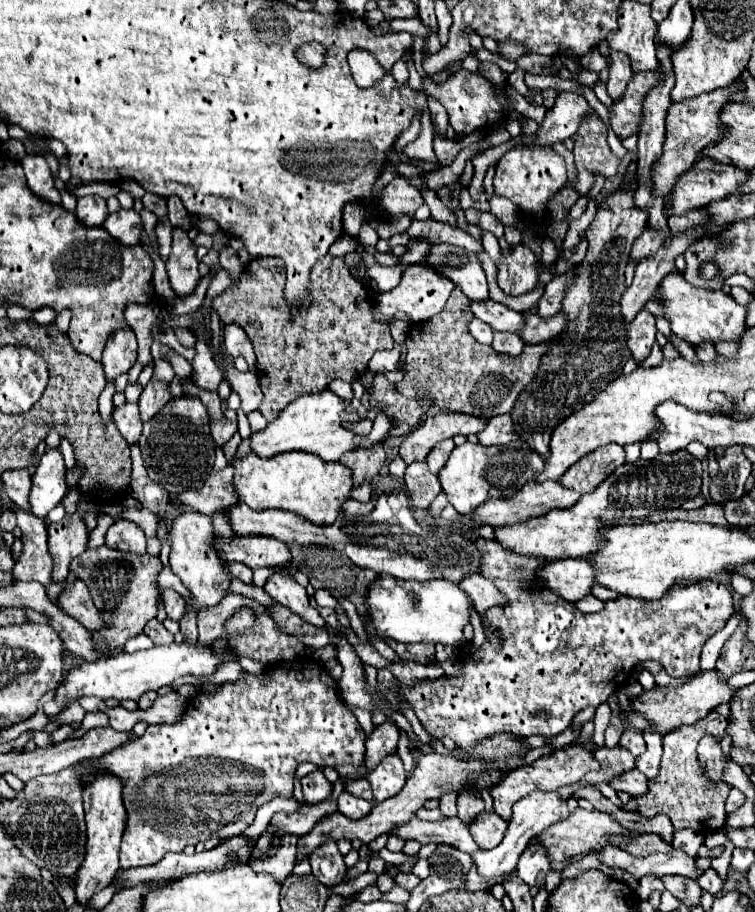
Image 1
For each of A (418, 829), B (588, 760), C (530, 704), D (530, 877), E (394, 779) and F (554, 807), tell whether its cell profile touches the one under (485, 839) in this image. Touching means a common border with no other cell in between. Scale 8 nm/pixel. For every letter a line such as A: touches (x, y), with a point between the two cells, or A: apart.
A: touches (472, 836)
B: touches (500, 817)
C: apart
D: apart
E: apart
F: touches (499, 842)

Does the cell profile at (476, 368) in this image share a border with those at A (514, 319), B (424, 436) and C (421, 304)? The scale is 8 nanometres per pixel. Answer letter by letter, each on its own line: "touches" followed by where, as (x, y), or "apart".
A: touches (471, 310)
B: touches (466, 414)
C: touches (429, 318)

